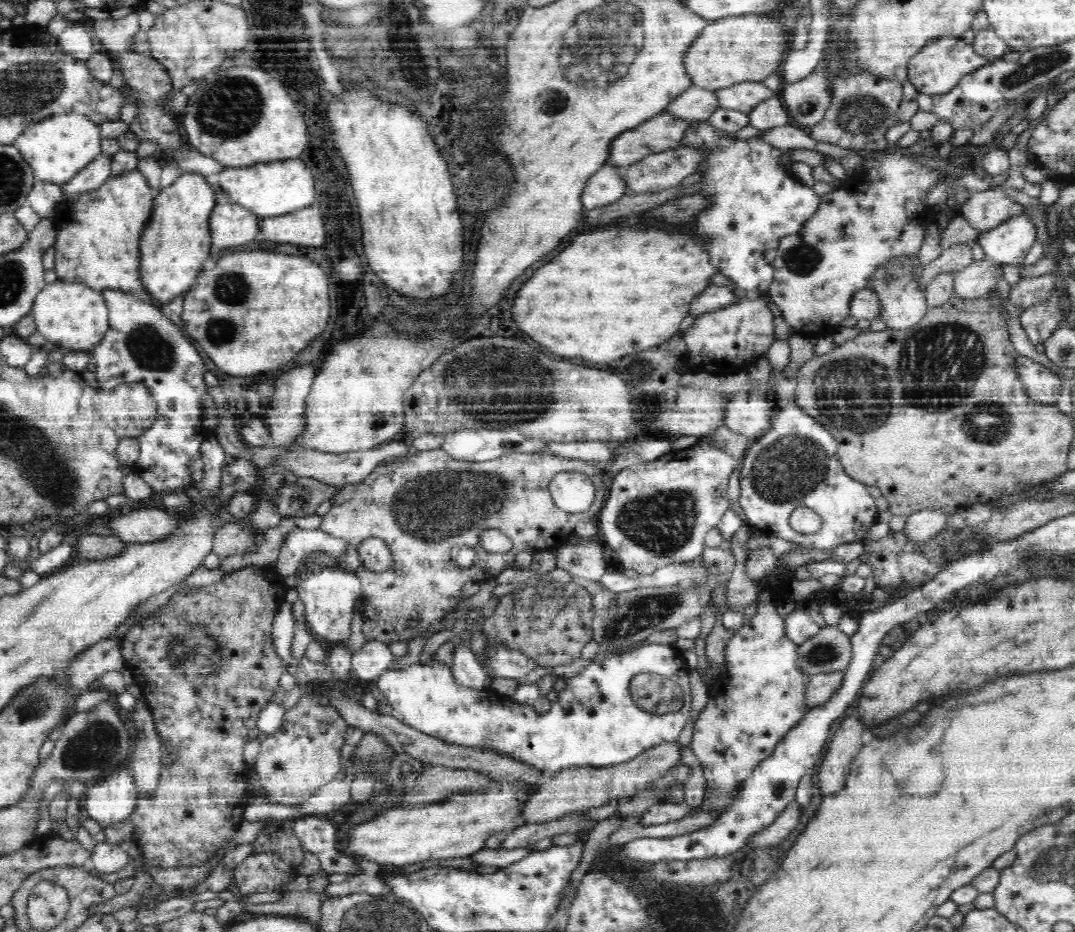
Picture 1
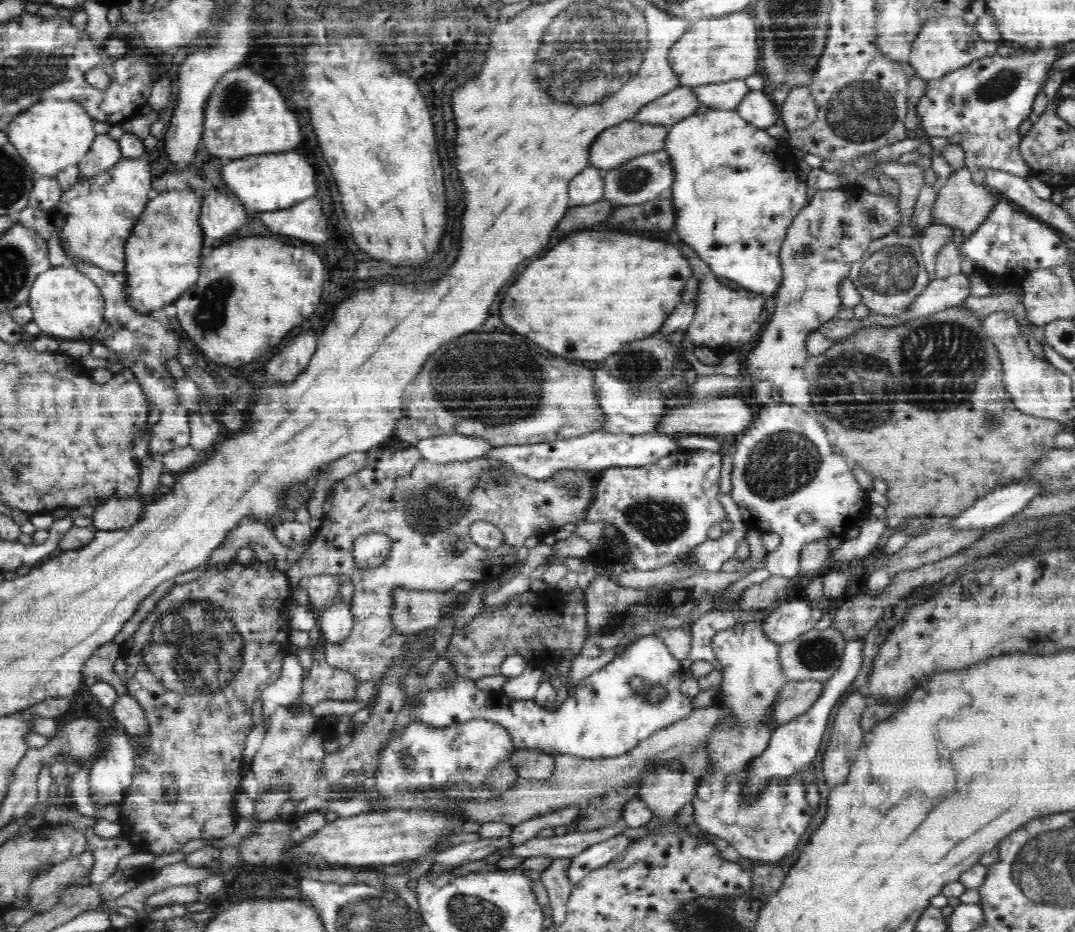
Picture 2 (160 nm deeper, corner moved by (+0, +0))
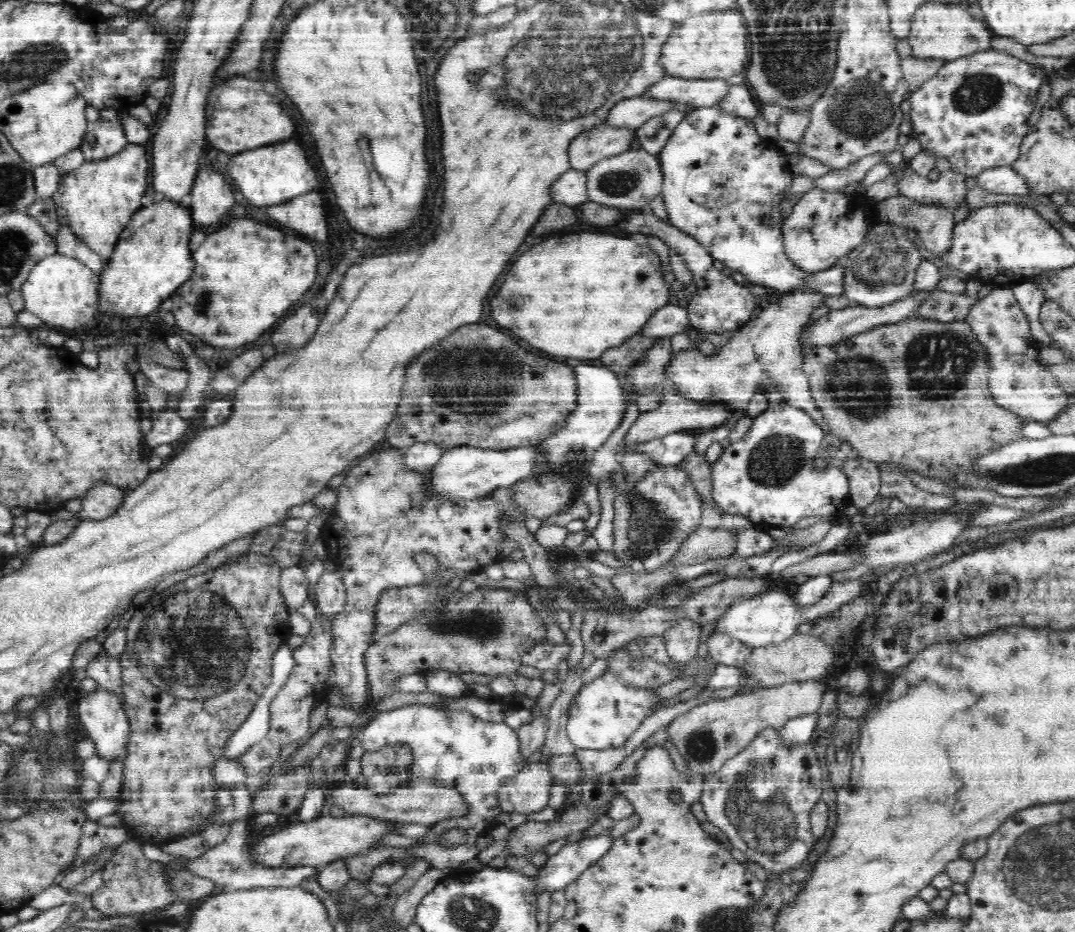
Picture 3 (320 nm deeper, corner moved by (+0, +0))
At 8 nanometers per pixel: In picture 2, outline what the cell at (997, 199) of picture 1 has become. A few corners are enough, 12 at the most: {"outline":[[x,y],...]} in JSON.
{"outline":[[952,174],[937,194],[932,224],[969,239],[1003,198],[975,184]]}

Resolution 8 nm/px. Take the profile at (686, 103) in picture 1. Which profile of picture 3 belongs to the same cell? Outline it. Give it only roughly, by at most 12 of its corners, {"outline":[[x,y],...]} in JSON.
{"outline":[[647,97],[612,108],[604,124],[638,128],[676,102]]}

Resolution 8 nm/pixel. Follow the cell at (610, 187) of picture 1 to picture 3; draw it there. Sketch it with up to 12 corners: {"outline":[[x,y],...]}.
{"outline":[[571,170],[551,188],[556,204],[588,202],[586,172]]}

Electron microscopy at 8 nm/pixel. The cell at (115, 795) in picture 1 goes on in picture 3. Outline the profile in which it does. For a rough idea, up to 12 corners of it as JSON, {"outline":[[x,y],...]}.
{"outline":[[102,688],[79,702],[81,725],[108,764],[131,733],[123,700]]}

